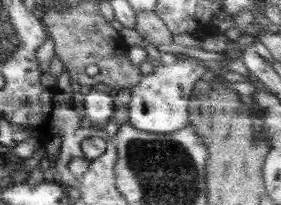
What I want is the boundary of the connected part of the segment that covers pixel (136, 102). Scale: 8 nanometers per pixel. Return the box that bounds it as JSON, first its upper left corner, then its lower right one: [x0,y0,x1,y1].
[129,58,209,133]

